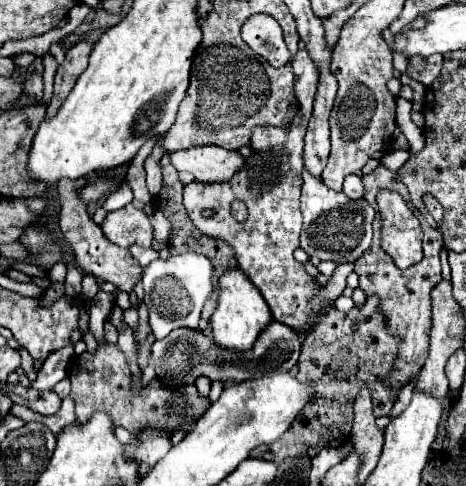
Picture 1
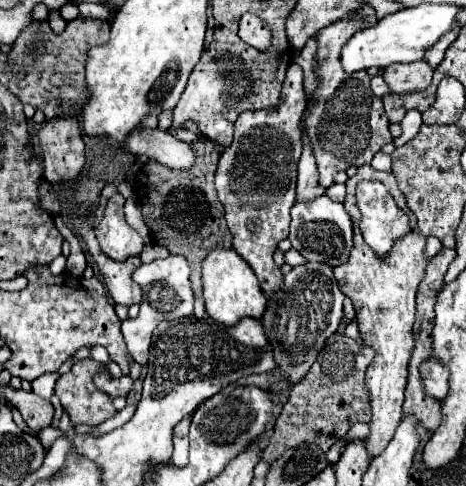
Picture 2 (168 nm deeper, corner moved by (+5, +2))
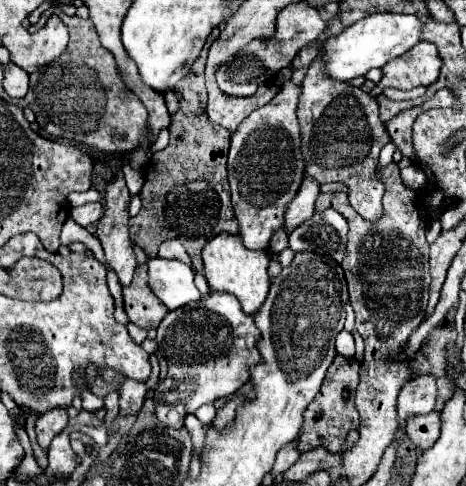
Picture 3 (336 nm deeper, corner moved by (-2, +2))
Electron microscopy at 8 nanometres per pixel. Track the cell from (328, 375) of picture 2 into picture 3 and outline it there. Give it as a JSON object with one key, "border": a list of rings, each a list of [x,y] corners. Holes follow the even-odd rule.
{"border":[[[344,355],[334,357],[318,395],[312,399],[312,403],[304,411],[304,423],[296,441],[296,449],[300,453],[314,447],[326,447],[330,453],[340,453],[348,433],[352,429],[360,429],[360,415],[356,413],[356,407],[354,407],[358,377],[360,377],[360,361],[348,359]]]}

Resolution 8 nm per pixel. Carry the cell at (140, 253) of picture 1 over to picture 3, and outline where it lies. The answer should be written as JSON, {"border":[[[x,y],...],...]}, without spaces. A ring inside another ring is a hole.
{"border":[[[176,239],[164,241],[164,243],[160,245],[158,255],[160,255],[160,257],[168,257],[168,259],[180,259],[182,263],[190,263],[190,257],[188,257],[184,245],[182,245],[180,241],[176,241]]]}

